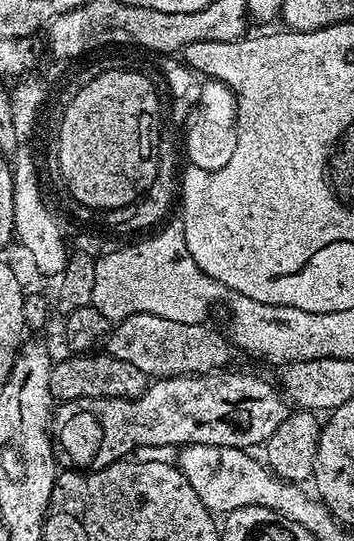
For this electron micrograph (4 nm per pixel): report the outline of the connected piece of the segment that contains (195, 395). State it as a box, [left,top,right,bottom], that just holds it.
[52,369,288,472]

